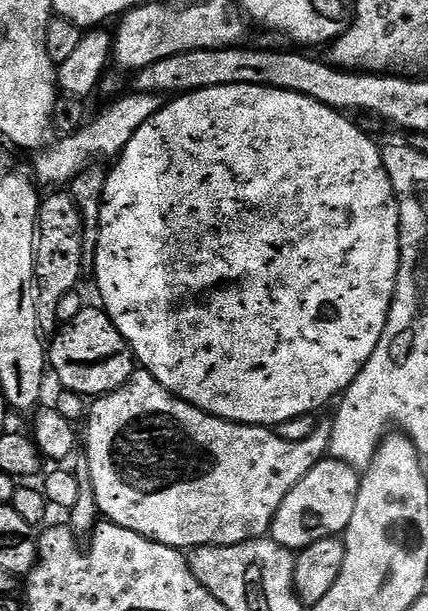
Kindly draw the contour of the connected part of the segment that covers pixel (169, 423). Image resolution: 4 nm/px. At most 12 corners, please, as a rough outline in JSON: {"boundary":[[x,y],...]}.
{"boundary":[[96,397],[100,515],[163,546],[235,546],[329,456],[179,399]]}

